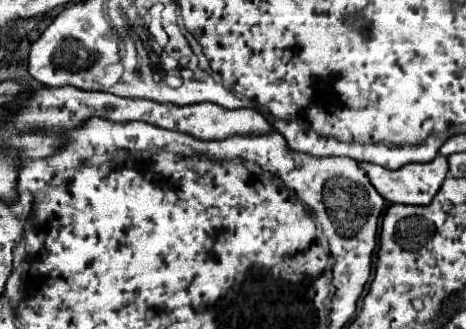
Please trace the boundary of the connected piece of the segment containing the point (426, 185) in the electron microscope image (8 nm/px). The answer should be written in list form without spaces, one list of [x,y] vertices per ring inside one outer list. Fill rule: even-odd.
[[[441,154],[435,160],[431,160],[431,162],[425,162],[425,164],[407,164],[403,168],[399,168],[399,170],[387,170],[383,166],[367,164],[367,162],[363,162],[361,166],[365,168],[371,184],[377,188],[377,192],[385,200],[389,200],[393,204],[415,204],[415,206],[427,206],[433,200],[433,196],[437,194],[441,182],[445,180],[445,176],[449,172],[447,158],[441,156]]]

